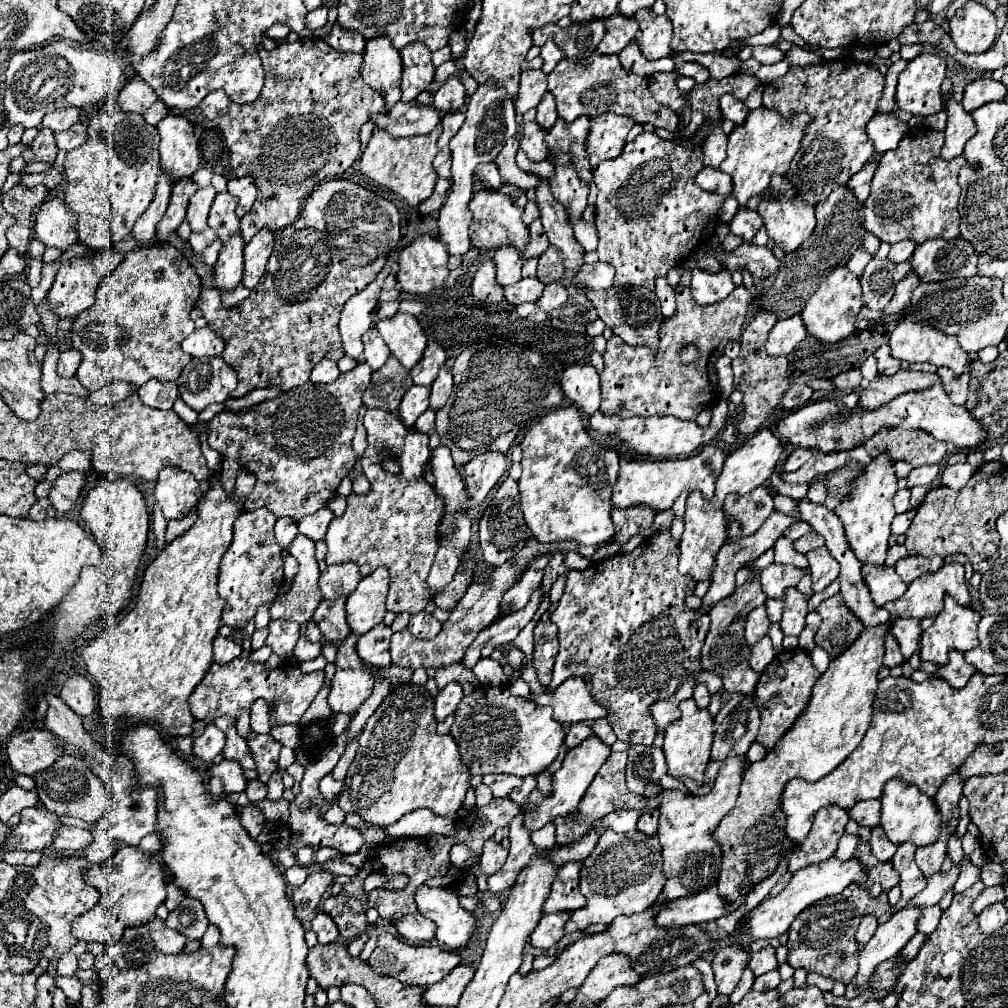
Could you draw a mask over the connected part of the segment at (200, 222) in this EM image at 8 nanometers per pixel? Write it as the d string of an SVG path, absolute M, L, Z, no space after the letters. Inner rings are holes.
M212 185L204 187L204 189L198 189L192 197L190 197L190 205L188 205L188 221L190 221L190 227L192 231L204 231L208 227L208 211L210 211L210 205L216 197L216 189Z

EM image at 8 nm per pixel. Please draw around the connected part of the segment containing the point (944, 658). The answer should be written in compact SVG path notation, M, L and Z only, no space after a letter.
M946 595L944 611L936 617L934 625L922 633L920 659L938 665L948 663L948 651L970 651L978 645L978 623L982 615L972 607L962 607Z

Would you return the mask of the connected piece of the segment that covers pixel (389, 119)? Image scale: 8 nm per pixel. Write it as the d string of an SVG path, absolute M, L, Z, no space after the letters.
M398 101L388 113L370 115L370 121L394 137L412 137L428 135L440 123L440 115L434 107L420 105L418 101Z

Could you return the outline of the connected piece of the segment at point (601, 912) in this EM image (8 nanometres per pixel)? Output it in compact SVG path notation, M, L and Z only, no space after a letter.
M604 831L580 871L580 891L586 897L586 907L572 913L566 923L566 933L586 929L594 923L610 925L618 915L634 915L644 911L656 903L664 883L666 875L662 871L662 847L656 835L644 835L642 831Z

